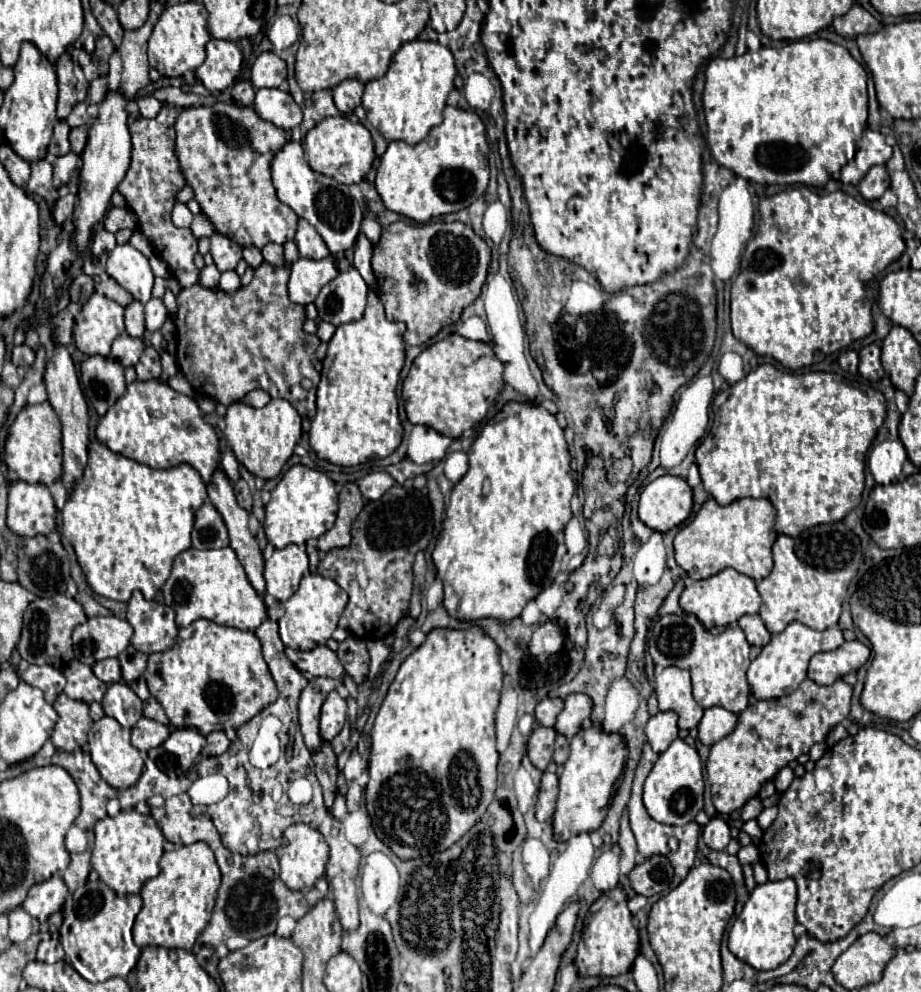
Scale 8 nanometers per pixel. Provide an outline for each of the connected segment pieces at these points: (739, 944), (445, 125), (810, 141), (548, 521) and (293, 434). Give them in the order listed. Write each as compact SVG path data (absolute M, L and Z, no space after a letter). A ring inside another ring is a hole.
M791 878L757 886L751 892L743 912L737 916L735 924L729 930L729 950L755 970L773 970L781 966L793 954L795 948L795 902L797 886Z
M445 106L443 122L415 146L407 142L389 142L375 178L383 206L415 222L429 222L441 214L467 208L485 194L489 182L489 146L485 124L475 112Z
M823 38L797 40L783 48L761 48L727 60L713 58L705 76L705 138L713 158L757 184L825 186L849 162L847 155L855 153L856 142L867 126L867 72L843 46Z
M509 402L483 427L467 456L467 474L451 492L451 502L445 514L447 518L431 554L437 576L445 588L443 606L447 614L457 620L475 622L493 618L501 624L509 624L521 614L523 606L541 590L549 588L561 572L563 556L567 554L563 530L571 518L569 502L576 490L569 468L569 446L557 418L543 406Z
M283 398L269 400L269 404L265 404L263 408L253 408L245 402L233 402L227 408L225 422L225 438L231 444L235 458L253 476L261 476L263 480L275 478L281 472L281 468L293 454L295 444L301 438L301 416L291 406L291 402Z

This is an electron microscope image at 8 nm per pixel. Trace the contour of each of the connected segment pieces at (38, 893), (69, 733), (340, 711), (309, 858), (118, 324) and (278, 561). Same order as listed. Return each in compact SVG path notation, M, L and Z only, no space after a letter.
M59 874L51 876L47 882L35 884L29 890L27 900L23 902L23 910L37 918L39 922L45 922L51 914L59 912L63 908L63 902L67 898L67 886Z
M59 694L55 700L55 710L59 714L59 722L53 730L51 742L61 752L73 752L87 744L87 732L93 724L89 716L89 706L85 702L77 702Z
M333 690L321 708L321 732L319 732L321 738L331 742L341 732L345 718L347 718L347 704Z
M293 824L283 832L281 846L281 880L291 890L313 888L325 874L329 846L325 838L307 824Z
M95 292L75 318L73 338L87 356L109 356L113 340L123 332L123 306Z
M289 544L287 548L275 550L273 556L265 562L267 594L281 602L287 602L295 594L295 588L299 588L299 582L307 570L307 552L297 544Z

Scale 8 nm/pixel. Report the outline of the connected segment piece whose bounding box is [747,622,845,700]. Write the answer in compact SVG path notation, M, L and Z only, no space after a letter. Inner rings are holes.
M791 622L783 632L773 634L771 642L763 646L761 654L751 662L747 670L747 682L749 682L751 694L757 700L773 700L773 698L789 696L807 678L809 660L817 652L829 652L829 650L839 648L843 642L845 640L839 628L827 628L823 632L817 632L813 628L807 628L801 622Z

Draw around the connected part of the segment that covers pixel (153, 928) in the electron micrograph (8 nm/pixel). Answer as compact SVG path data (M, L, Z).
M195 842L191 846L179 846L165 852L159 860L159 868L159 876L147 880L141 888L143 908L133 924L133 940L139 948L165 946L191 950L211 918L215 894L221 884L219 866L211 848L203 842Z

